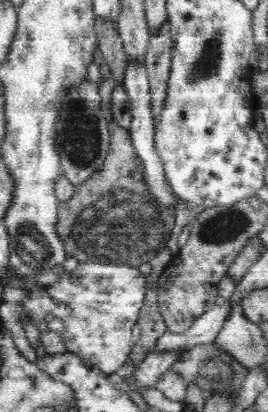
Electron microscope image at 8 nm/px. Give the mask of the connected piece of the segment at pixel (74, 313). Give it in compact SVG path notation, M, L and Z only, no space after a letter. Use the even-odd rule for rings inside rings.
M89 261L77 267L78 270L66 271L54 286L40 286L44 290L36 290L30 300L22 299L28 308L24 316L34 320L42 332L56 330L60 333L74 356L105 374L114 375L114 370L126 364L126 356L132 350L130 344L135 343L132 326L142 308L146 278L139 268L123 264ZM46 294L54 298L46 298Z

